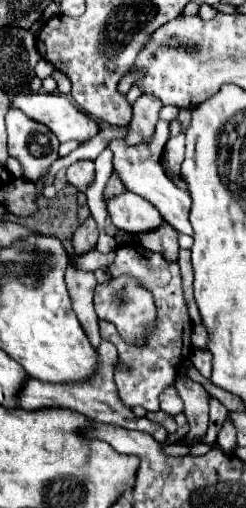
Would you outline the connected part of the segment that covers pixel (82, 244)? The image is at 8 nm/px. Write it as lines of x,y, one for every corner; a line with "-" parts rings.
88,218
84,224
80,224
80,228
74,232
74,238
72,238
76,256
94,250
96,240
98,240
98,226
96,226
94,218

